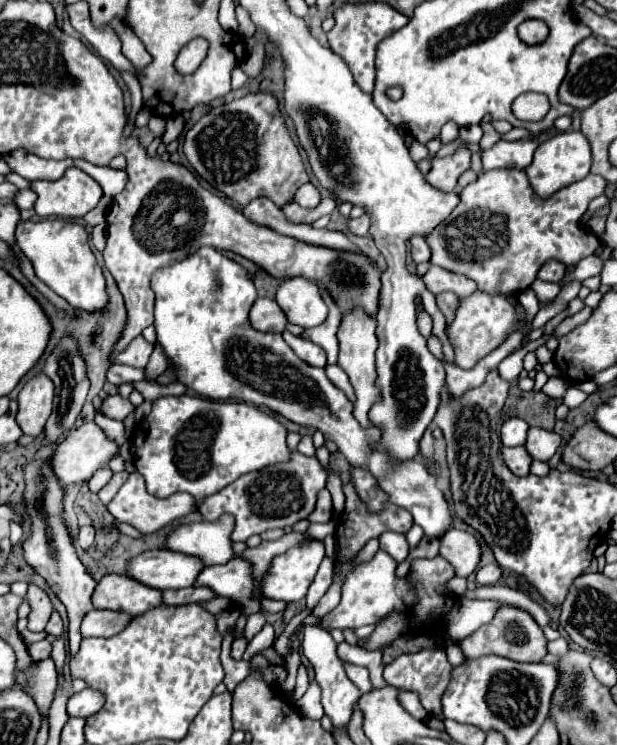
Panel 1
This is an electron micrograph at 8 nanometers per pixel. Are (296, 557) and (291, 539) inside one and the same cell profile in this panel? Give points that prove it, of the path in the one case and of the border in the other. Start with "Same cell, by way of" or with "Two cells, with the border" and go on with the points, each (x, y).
Two cells, with the border (262, 598), (261, 580), (264, 580), (264, 577), (268, 574), (272, 561), (277, 556), (283, 555), (288, 549), (299, 545), (308, 538)

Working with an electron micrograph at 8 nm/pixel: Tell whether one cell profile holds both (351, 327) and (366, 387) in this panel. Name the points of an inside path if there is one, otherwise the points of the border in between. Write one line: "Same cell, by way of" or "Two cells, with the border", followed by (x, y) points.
Same cell, by way of (356, 356)

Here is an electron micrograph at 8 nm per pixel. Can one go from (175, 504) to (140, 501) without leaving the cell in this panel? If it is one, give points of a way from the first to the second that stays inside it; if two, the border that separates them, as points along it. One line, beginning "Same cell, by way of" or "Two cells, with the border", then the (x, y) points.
Same cell, by way of (159, 512)

